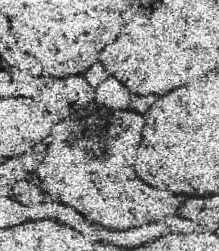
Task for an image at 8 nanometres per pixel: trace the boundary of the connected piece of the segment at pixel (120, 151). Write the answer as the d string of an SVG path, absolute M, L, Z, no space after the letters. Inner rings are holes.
M98 101L54 121L46 137L46 153L38 165L40 188L56 203L64 203L108 229L130 229L160 223L172 213L172 193L150 187L136 177L136 149L144 119L134 109L108 109ZM92 175L102 175L100 183Z

